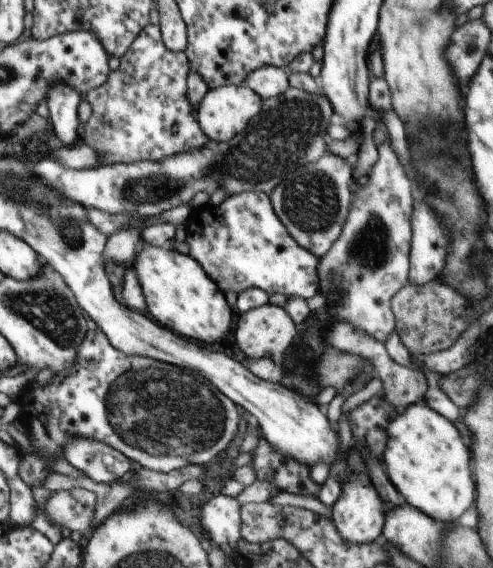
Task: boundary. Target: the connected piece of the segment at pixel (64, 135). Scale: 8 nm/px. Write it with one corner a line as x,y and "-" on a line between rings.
53,83
47,93
47,105
54,134
66,147
80,143
78,135
78,104
82,96
76,89
64,83

